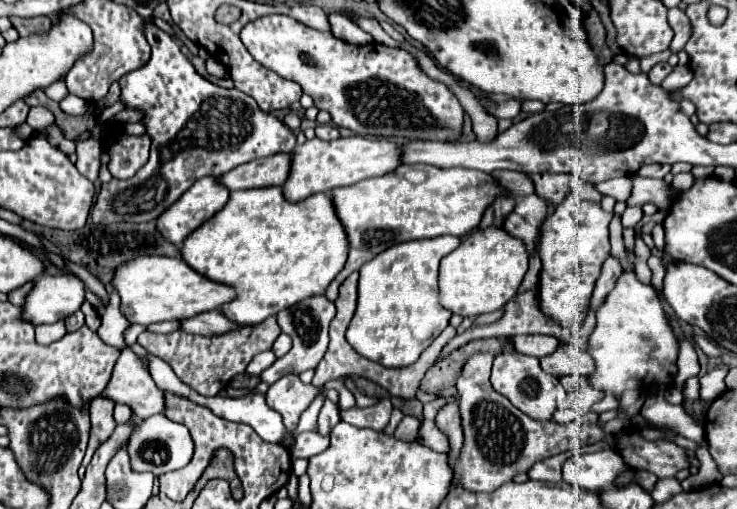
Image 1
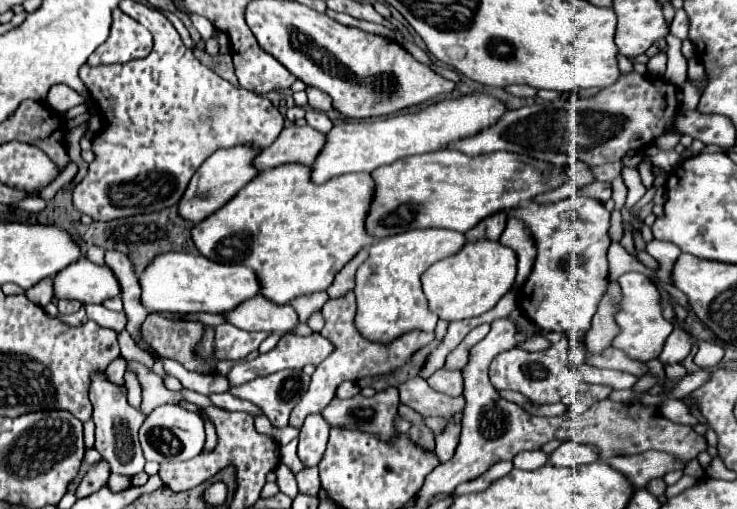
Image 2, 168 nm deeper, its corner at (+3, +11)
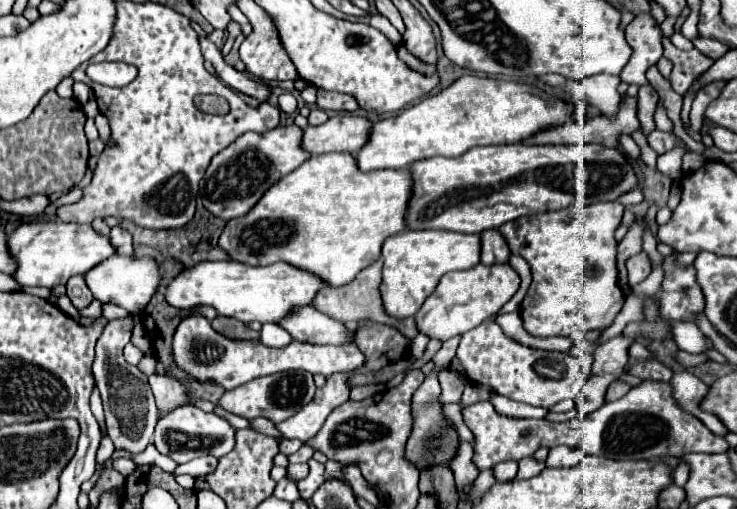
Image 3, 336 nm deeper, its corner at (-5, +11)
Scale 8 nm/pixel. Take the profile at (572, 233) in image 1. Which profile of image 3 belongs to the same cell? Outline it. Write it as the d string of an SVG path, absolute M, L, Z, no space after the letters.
M621 202L571 206L565 212L525 216L499 228L509 250L527 260L533 282L521 302L523 328L537 338L605 330L623 308L625 292L617 286L615 228L621 224Z

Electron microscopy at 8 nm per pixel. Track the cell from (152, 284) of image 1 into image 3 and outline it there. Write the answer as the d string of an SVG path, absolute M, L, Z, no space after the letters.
M235 260L203 262L193 268L185 268L167 288L167 302L175 308L195 308L207 304L217 308L221 316L231 316L243 324L249 322L279 322L301 306L311 306L321 288L329 288L317 274L295 268L285 262L271 266L249 266Z

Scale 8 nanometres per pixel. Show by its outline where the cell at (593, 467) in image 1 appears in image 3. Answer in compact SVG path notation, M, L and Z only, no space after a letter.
M559 446L549 450L549 456L545 460L547 468L567 468L567 466L575 466L583 460L585 452L579 448L567 448L567 446Z

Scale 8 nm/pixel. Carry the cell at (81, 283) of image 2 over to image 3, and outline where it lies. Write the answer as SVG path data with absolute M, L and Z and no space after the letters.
M115 256L115 260L105 260L87 272L87 286L93 292L93 298L99 302L111 302L125 308L131 314L139 314L149 300L153 298L159 282L161 282L161 266L151 256Z

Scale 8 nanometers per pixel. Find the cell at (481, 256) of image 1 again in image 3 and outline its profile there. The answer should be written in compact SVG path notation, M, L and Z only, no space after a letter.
M477 264L467 272L449 272L415 314L417 330L441 342L453 336L461 336L477 328L489 316L497 314L501 306L517 292L519 282L521 280L517 272L509 264L501 264L499 268L483 268L483 264Z

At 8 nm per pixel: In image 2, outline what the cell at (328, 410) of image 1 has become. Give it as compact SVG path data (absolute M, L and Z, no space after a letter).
M309 414L303 422L297 448L297 456L303 462L303 466L319 464L319 456L323 456L325 452L327 436L329 436L327 420L321 414Z

